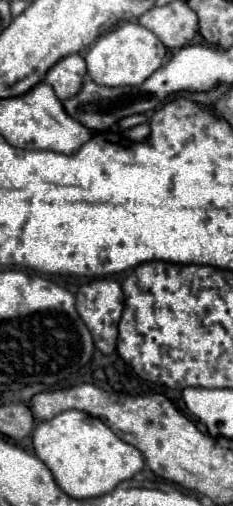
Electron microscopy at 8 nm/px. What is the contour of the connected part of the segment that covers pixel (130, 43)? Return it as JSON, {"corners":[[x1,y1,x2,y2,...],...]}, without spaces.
{"corners":[[125,22,115,30,103,34,85,54,87,74,93,82,103,86,137,86,143,84,165,60,165,46,161,40,137,22]]}

